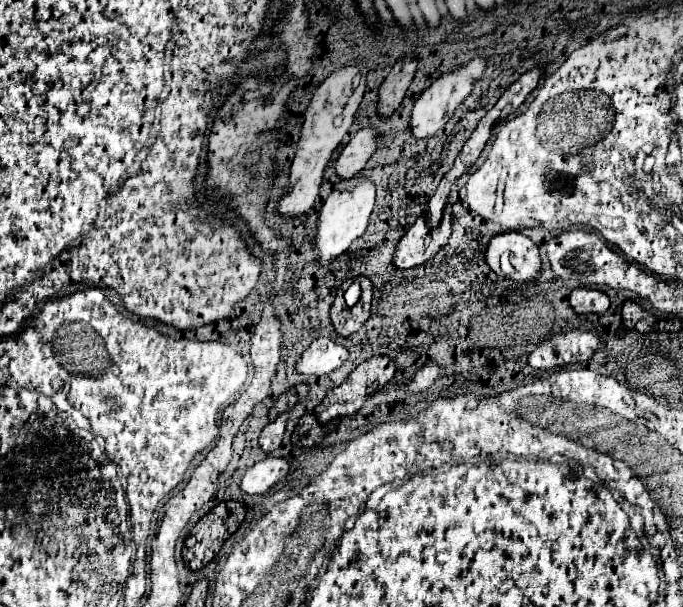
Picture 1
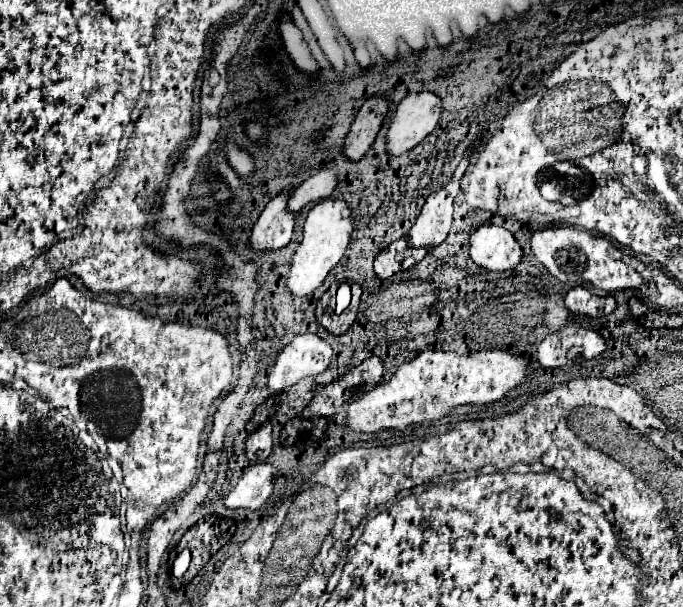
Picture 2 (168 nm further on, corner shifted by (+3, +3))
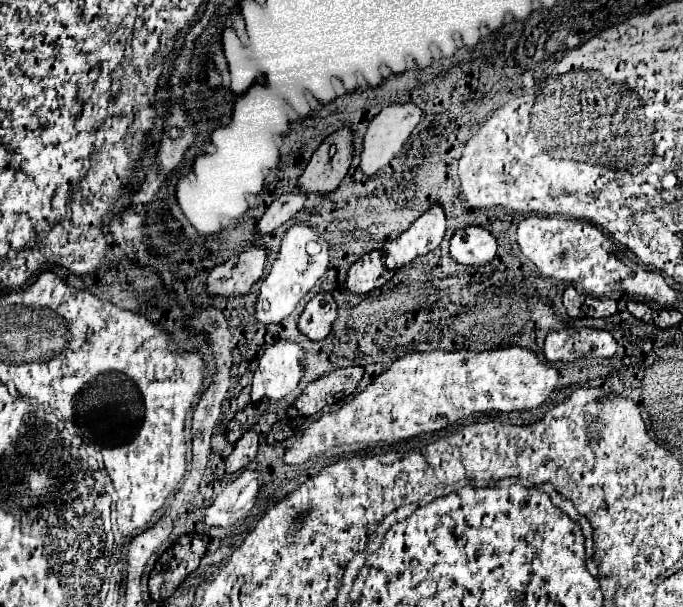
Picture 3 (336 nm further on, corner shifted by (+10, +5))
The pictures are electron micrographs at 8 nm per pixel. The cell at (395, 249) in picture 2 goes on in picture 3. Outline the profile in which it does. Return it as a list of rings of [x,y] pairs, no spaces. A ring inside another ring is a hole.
[[[369,252],[363,258],[359,258],[347,272],[345,278],[345,290],[349,290],[351,294],[369,294],[377,288],[381,288],[389,278],[393,276],[393,272],[389,272],[385,268],[385,264],[381,264],[381,252]]]

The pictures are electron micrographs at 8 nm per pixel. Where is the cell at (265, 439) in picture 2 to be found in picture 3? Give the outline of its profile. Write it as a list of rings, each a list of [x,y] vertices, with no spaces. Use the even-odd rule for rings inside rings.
[[[253,430],[243,434],[243,438],[235,444],[231,456],[225,460],[225,472],[227,474],[241,472],[249,462],[253,462],[257,456],[257,444],[259,444],[259,436]]]

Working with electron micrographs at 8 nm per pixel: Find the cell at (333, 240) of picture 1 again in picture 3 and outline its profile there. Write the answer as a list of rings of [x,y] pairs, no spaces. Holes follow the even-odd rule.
[[[307,224],[291,226],[279,248],[279,256],[273,262],[267,278],[261,282],[257,304],[255,304],[255,320],[259,324],[279,324],[289,314],[293,314],[299,300],[315,286],[315,282],[325,274],[329,264],[329,246],[327,242]]]

